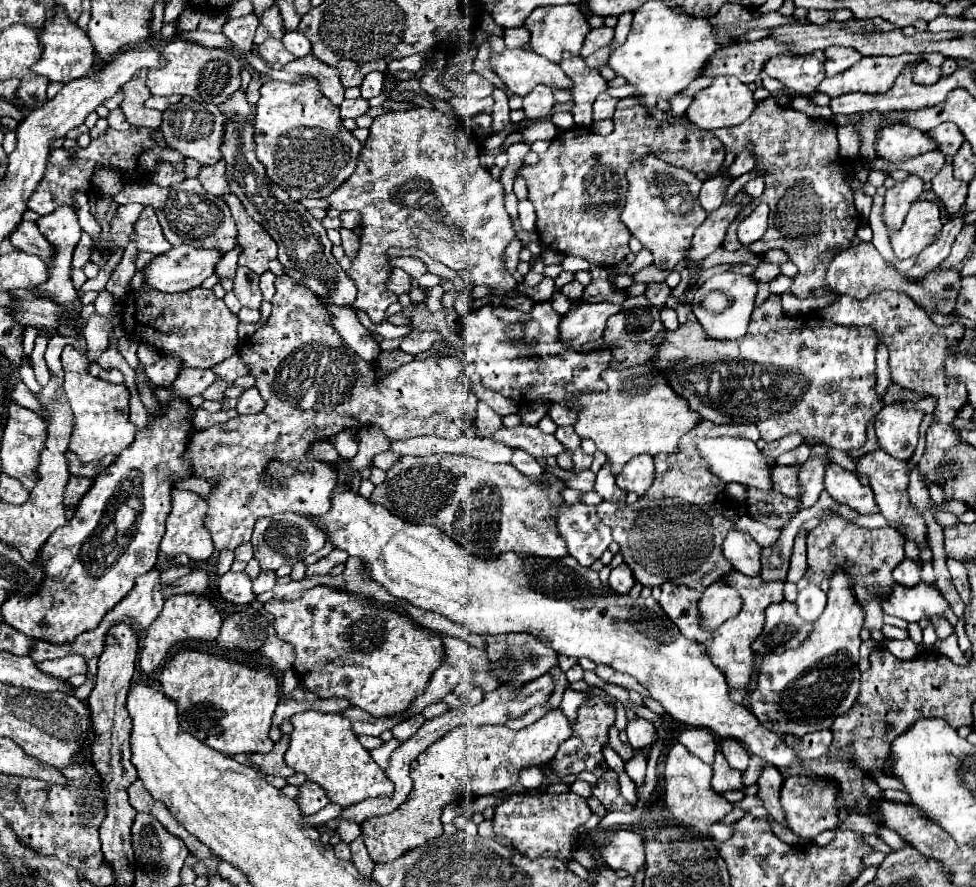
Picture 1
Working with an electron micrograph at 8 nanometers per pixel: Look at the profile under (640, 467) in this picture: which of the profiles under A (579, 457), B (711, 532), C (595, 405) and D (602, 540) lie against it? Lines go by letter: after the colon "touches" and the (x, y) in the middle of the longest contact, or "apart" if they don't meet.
A: apart
B: touches (654, 470)
C: touches (631, 459)
D: apart

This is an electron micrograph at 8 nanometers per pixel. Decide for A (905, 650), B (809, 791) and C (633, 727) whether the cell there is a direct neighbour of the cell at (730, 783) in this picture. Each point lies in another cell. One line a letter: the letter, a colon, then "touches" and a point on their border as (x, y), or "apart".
A: apart
B: apart
C: apart

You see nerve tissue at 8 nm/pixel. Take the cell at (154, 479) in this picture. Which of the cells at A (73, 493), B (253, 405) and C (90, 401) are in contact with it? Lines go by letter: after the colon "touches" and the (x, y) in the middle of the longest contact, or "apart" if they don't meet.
A: touches (85, 492)
B: apart
C: touches (129, 444)

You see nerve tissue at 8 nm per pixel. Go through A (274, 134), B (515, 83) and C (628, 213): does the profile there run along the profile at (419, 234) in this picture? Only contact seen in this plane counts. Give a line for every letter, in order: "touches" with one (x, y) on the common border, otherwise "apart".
A: touches (350, 175)
B: apart
C: apart

